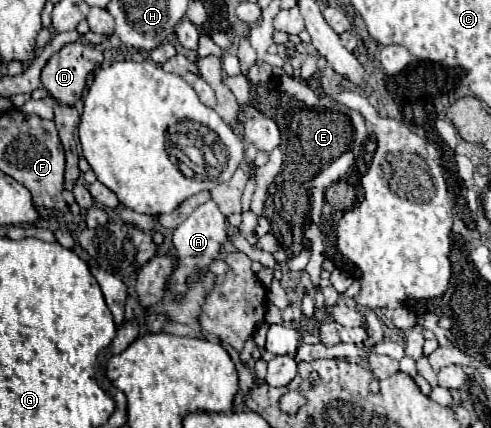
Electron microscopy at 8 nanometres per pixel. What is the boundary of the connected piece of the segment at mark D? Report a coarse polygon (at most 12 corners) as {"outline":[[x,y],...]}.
{"outline":[[87,41],[63,45],[41,85],[61,105],[81,99],[103,53]]}

